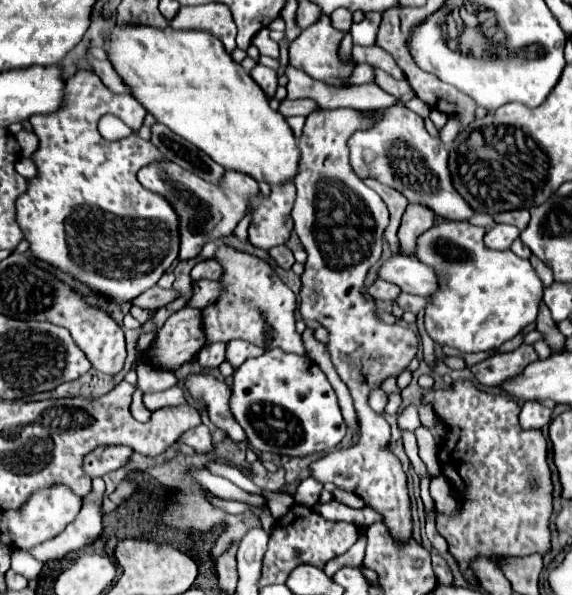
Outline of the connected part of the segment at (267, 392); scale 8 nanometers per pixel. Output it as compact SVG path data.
M272 349L260 357L246 359L234 371L234 381L230 389L232 389L230 413L244 429L248 443L258 451L278 453L288 457L304 457L338 445L340 439L346 435L346 423L340 415L336 393L328 383L328 379L324 377L324 373L320 371L320 367L312 363L308 357L284 353L282 349Z

